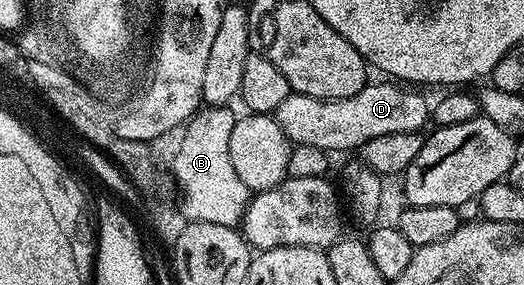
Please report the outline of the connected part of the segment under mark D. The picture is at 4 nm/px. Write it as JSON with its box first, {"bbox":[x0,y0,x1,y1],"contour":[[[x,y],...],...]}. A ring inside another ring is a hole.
{"bbox":[273,79,429,155],"contour":[[[383,79],[380,85],[368,83],[361,91],[357,91],[357,95],[349,95],[340,101],[322,101],[316,97],[292,92],[285,99],[285,103],[275,109],[273,116],[292,145],[321,147],[329,154],[338,155],[346,149],[362,150],[363,145],[369,143],[369,139],[377,139],[377,135],[397,135],[397,131],[420,132],[424,128],[422,125],[429,121],[429,101],[427,105],[426,99],[418,91],[420,92],[418,88]]]}

